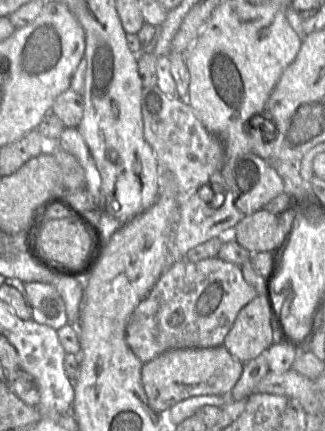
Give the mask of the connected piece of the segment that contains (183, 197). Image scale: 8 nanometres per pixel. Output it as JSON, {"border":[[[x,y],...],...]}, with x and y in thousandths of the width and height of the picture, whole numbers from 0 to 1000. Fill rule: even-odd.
{"border":[[[677,394],[646,411],[640,427],[615,432],[578,450],[554,450],[548,445],[548,471],[551,490],[535,534],[535,566],[551,589],[563,596],[585,578],[652,552],[671,550],[689,559],[751,501],[726,480],[717,448]],[[652,429],[671,429],[671,439],[692,450],[692,466],[674,483],[649,478],[649,466],[658,459]]]}

